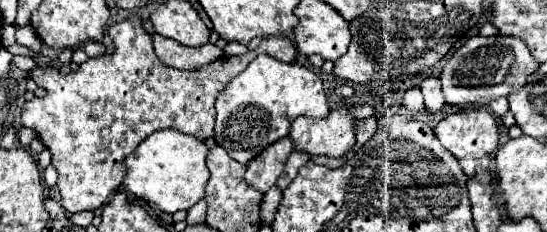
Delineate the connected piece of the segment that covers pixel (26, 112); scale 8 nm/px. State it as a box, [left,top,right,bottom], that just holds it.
[21,16,296,214]

